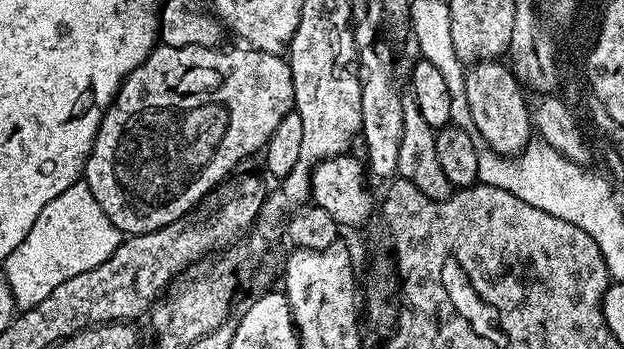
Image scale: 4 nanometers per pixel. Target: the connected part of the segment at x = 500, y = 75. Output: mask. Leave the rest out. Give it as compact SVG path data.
M484 60L480 64L475 64L466 72L466 90L472 119L477 130L487 140L487 146L504 157L514 158L522 153L526 148L526 144L532 139L532 133L530 133L530 108L526 105L524 88L511 69L505 63L502 65L502 62L498 60Z

